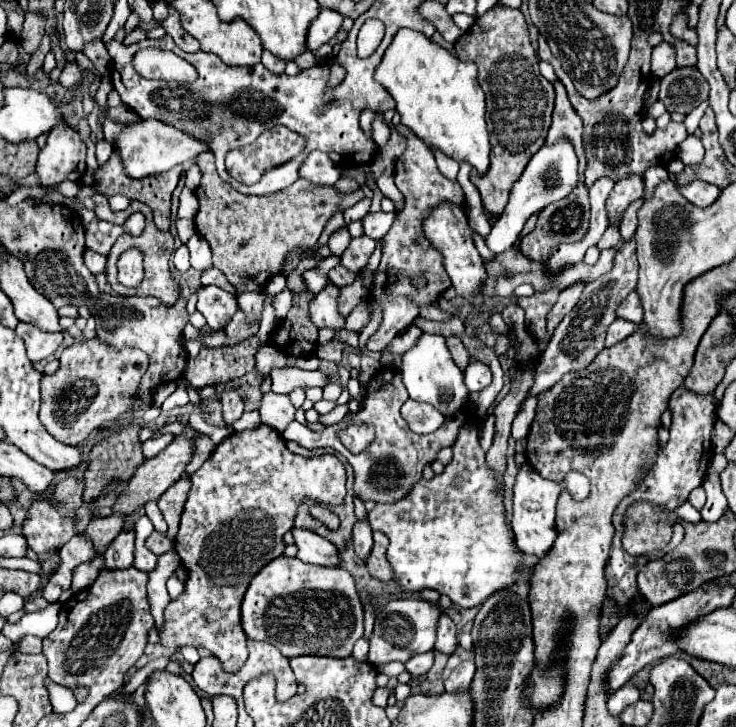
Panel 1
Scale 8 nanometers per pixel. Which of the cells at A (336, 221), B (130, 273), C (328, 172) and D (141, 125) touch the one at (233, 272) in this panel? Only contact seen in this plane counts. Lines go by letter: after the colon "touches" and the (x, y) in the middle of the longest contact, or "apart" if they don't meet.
A: touches (325, 224)
B: apart
C: touches (315, 183)
D: touches (201, 153)

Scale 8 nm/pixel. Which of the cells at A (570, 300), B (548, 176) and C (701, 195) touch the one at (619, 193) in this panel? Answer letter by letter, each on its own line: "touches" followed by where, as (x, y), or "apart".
A: apart
B: apart
C: apart

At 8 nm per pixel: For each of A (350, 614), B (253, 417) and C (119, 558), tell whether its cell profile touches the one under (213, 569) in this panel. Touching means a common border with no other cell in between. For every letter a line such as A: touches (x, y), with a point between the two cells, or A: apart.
A: touches (245, 592)
B: touches (248, 429)
C: apart

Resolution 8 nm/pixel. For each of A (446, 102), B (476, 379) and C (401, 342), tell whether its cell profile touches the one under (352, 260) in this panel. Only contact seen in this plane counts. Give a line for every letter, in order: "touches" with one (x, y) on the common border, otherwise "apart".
A: apart
B: apart
C: apart

